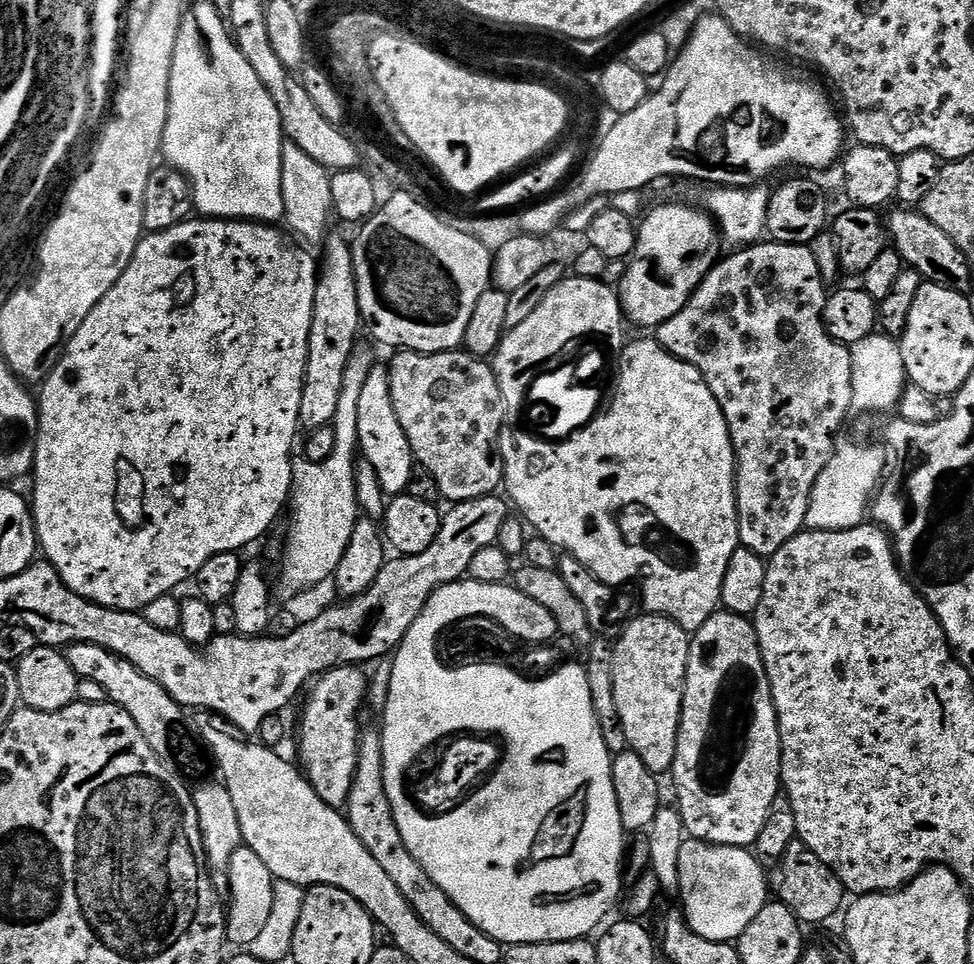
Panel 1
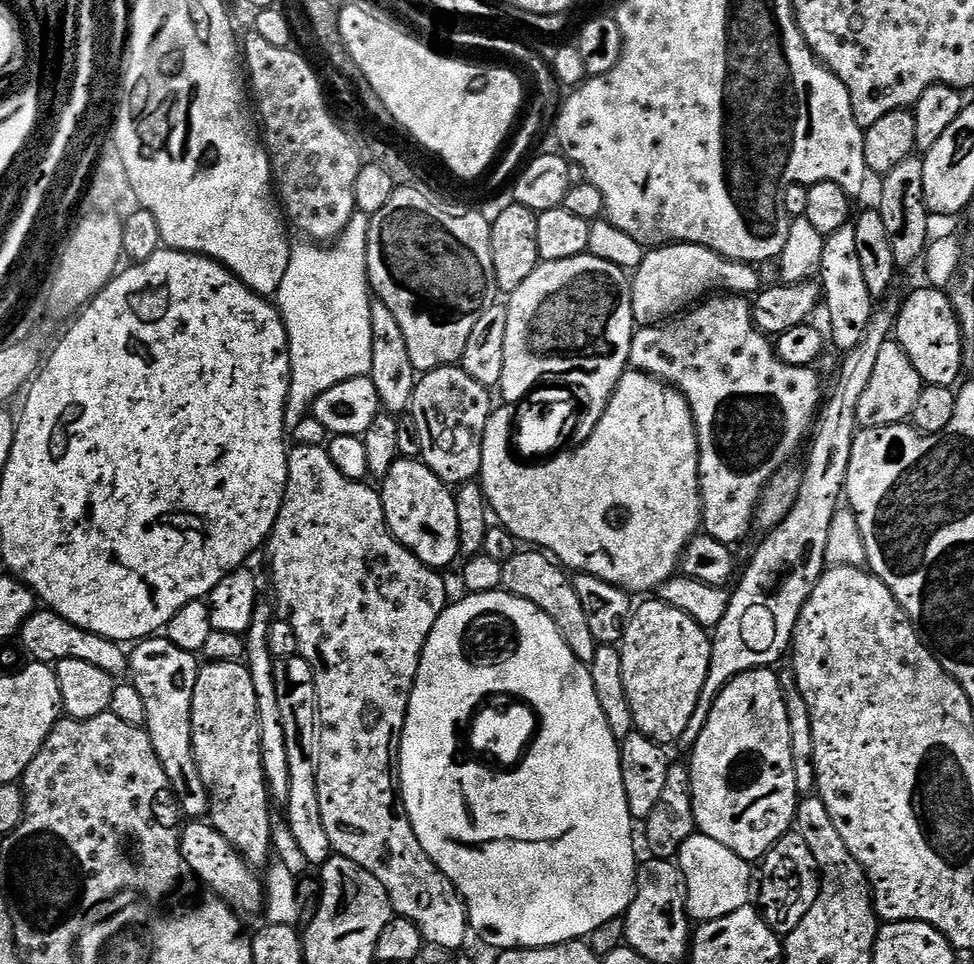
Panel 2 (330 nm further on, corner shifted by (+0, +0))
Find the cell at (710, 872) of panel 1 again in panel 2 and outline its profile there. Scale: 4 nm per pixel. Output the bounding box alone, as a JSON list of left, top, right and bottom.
[678,834,754,921]

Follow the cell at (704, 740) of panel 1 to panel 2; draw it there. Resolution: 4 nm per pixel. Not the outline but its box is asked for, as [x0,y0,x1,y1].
[690,668,798,862]

